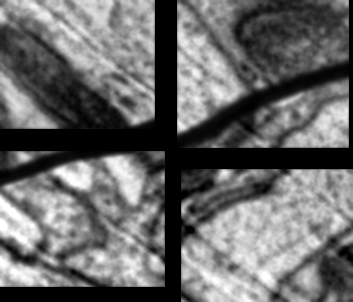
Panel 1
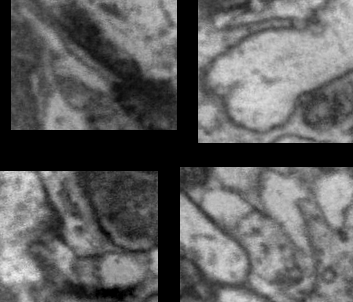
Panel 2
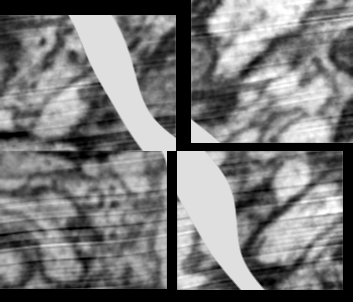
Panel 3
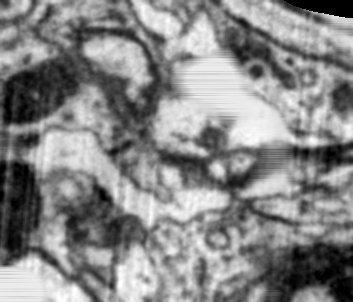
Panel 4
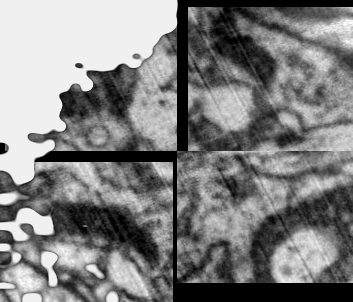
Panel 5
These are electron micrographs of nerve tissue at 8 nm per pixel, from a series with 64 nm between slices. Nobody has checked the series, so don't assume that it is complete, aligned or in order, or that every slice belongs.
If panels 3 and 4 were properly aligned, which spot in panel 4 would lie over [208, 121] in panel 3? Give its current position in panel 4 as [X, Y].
[155, 170]

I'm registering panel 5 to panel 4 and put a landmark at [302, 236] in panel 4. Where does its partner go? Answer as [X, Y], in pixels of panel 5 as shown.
[284, 190]

